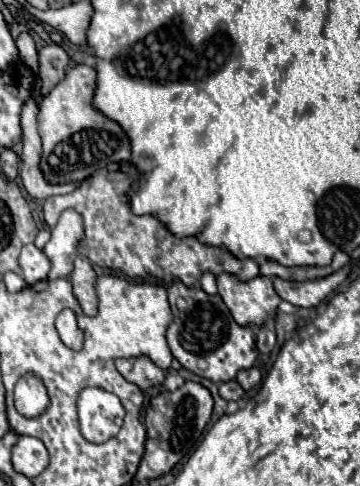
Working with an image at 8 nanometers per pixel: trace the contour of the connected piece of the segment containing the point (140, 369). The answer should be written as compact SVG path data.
M144 355L134 357L134 359L116 359L114 363L126 381L130 381L142 389L160 385L164 381L164 371L160 367L156 367Z

